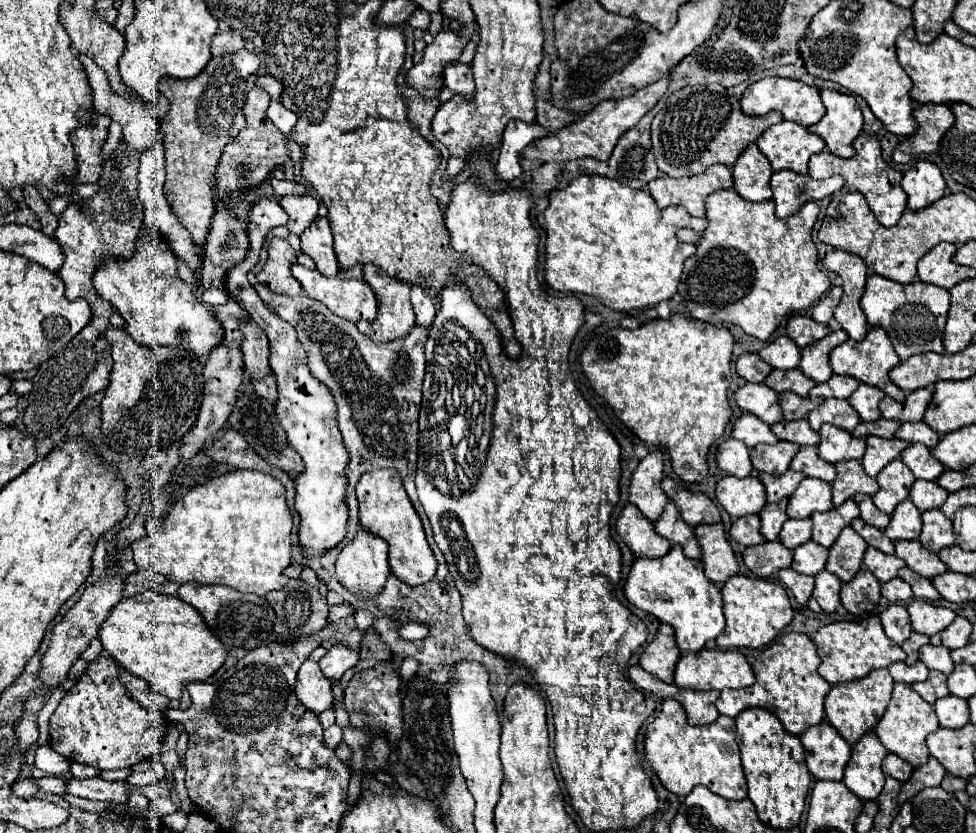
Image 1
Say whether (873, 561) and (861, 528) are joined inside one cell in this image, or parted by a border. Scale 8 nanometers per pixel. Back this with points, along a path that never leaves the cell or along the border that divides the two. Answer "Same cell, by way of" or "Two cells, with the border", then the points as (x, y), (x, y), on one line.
Two cells, with the border (869, 546), (875, 547), (878, 551), (886, 553), (886, 555), (894, 554)

